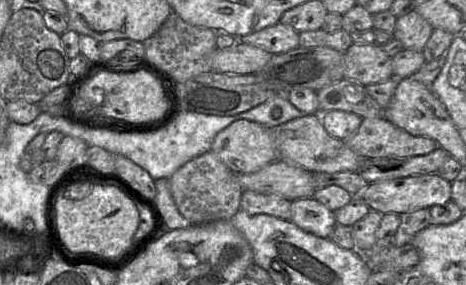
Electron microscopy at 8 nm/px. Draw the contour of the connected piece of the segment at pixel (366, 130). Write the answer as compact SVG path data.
M384 117L362 118L357 132L344 142L361 158L406 158L429 154L438 147L435 140L414 136Z

